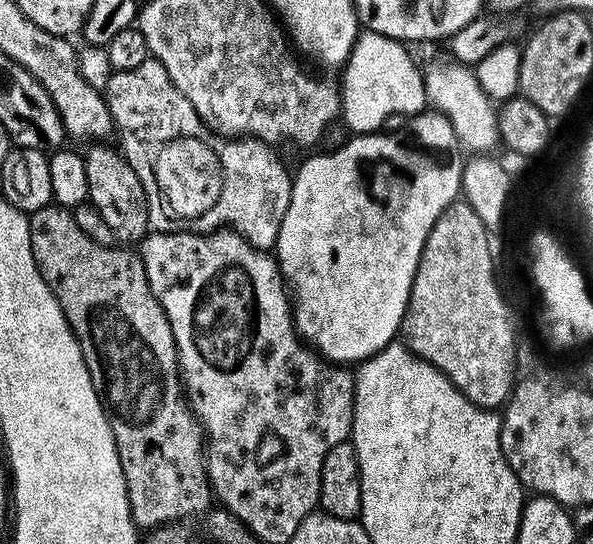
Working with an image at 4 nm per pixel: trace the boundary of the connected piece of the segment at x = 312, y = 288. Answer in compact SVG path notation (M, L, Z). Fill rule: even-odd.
M423 111L407 122L403 131L379 131L363 135L349 136L345 145L337 147L333 153L320 153L317 157L308 157L300 165L300 170L291 178L292 194L288 197L288 206L283 206L284 218L276 236L274 255L278 260L280 272L290 290L294 302L294 320L296 332L309 346L315 347L320 356L333 363L363 363L387 345L393 344L401 332L404 313L410 299L411 285L418 271L419 257L423 245L435 221L446 211L448 205L461 196L462 146L454 127L447 117L439 111Z

